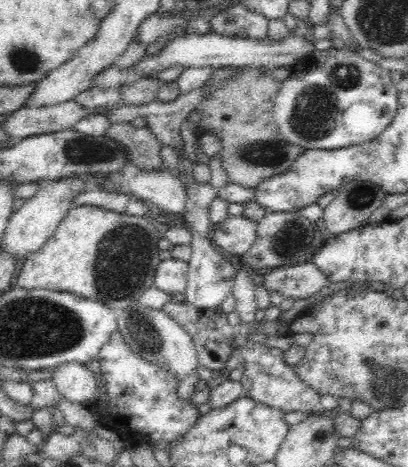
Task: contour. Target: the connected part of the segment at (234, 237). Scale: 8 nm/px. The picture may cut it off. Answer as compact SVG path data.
M228 216L218 227L212 227L211 242L228 257L242 257L257 238L257 223L246 216Z

